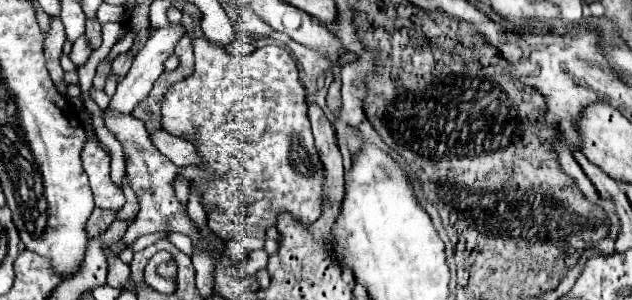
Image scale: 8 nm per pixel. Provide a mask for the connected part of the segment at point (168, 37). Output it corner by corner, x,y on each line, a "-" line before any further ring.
169,24
167,28
159,28
159,30
155,30
155,32
149,36
147,44
137,52
131,70
129,70
127,76
119,82
117,92
115,92
115,96
111,98
111,104
109,104
109,106
111,106
113,112
131,112
131,110
151,92
153,82
155,82
155,80
163,74
163,70
165,70
163,62
173,54
179,38
183,38
183,36
185,36
185,26
183,26
183,24

